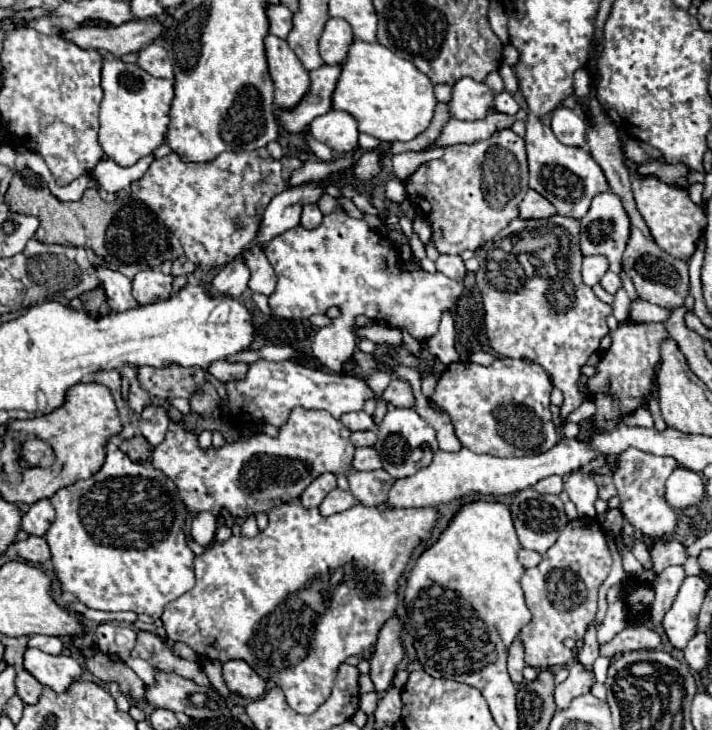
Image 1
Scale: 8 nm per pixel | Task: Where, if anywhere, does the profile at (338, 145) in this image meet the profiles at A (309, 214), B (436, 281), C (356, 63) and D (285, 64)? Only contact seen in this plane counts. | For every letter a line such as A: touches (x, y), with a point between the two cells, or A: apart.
A: apart
B: apart
C: touches (349, 114)
D: apart

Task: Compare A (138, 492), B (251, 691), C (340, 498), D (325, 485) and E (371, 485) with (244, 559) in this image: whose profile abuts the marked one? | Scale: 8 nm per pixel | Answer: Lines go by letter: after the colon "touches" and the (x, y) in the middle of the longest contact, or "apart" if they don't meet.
A: touches (186, 591)
B: touches (247, 664)
C: touches (335, 513)
D: touches (305, 506)
E: touches (370, 506)

